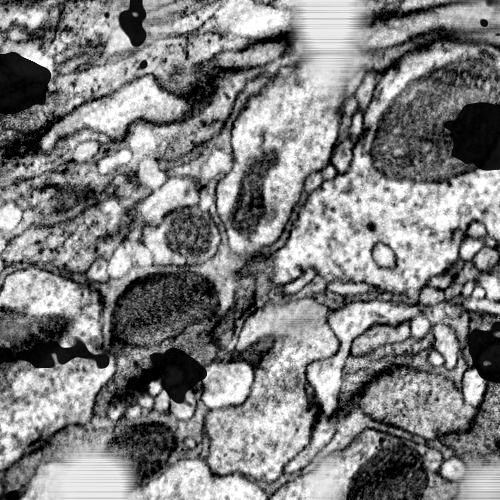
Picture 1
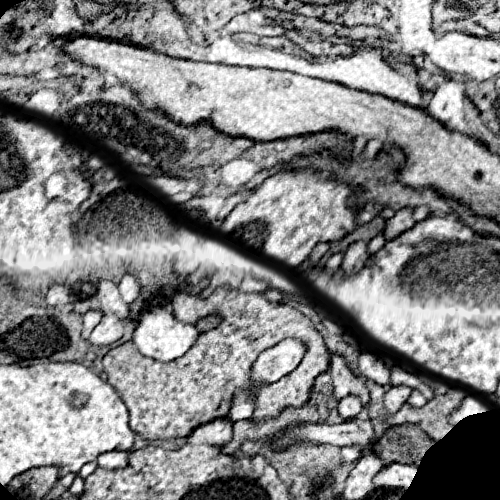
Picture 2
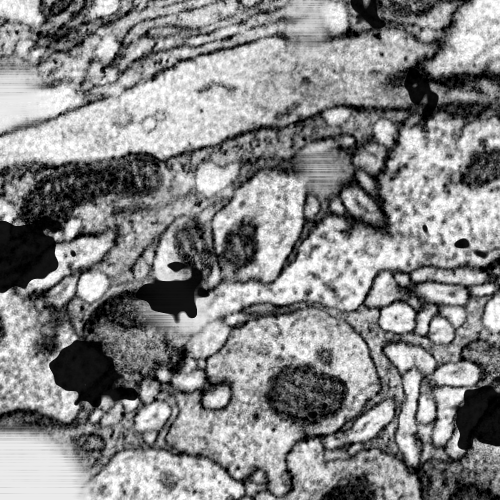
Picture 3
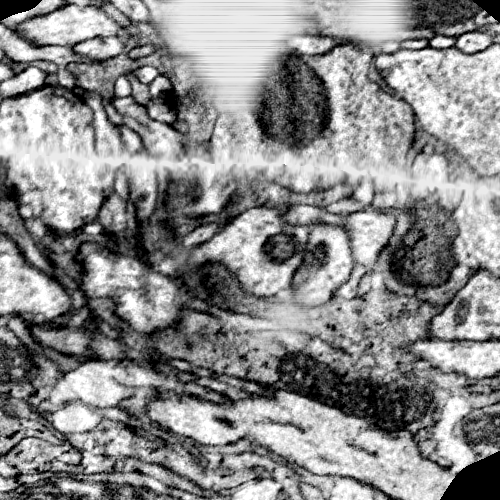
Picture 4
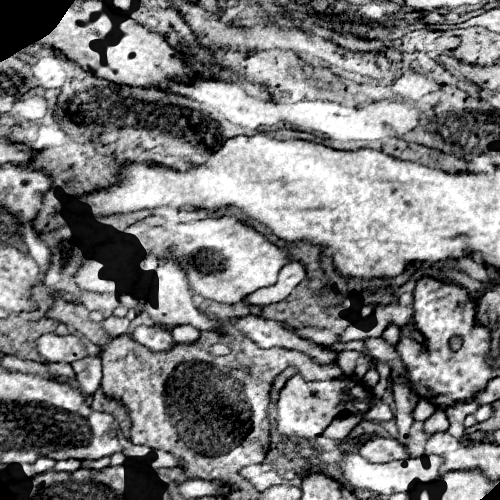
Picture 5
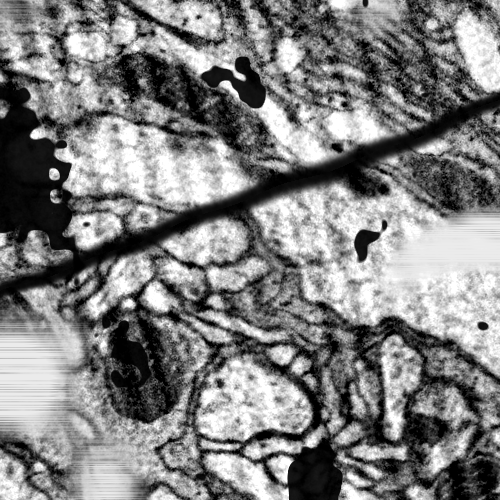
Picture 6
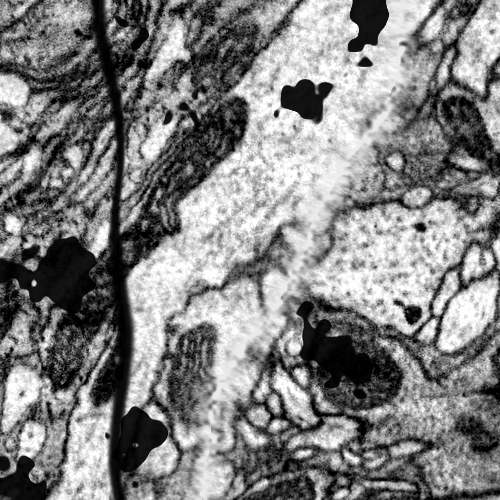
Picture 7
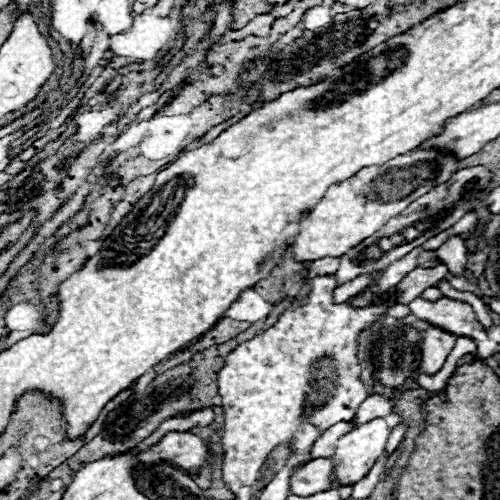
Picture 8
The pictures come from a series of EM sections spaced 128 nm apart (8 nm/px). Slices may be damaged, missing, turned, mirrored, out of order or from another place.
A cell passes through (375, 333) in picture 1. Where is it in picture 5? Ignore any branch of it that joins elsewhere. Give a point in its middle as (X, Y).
(210, 412)

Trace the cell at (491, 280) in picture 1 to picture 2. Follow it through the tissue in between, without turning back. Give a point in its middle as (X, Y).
(398, 376)

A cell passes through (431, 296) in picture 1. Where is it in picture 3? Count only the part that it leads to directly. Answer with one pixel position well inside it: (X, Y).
(399, 316)

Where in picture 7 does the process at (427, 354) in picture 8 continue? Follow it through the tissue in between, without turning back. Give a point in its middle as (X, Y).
(337, 430)

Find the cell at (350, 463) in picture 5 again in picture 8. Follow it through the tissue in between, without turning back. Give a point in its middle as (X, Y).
(357, 450)

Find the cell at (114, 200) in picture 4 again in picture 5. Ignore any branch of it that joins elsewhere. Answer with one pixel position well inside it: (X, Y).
(385, 315)

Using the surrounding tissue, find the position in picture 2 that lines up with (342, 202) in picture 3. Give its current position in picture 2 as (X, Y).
(334, 278)

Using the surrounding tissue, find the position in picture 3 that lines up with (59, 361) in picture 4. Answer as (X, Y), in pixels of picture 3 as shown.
(342, 42)

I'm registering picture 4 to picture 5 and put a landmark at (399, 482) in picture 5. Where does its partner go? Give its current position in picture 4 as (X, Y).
(100, 14)

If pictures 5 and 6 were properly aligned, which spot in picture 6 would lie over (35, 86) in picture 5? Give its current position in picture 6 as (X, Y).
(109, 32)

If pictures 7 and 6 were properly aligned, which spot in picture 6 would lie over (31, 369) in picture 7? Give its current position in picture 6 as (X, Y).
(99, 48)

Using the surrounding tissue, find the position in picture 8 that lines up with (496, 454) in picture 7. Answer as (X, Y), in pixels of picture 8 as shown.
(484, 476)

